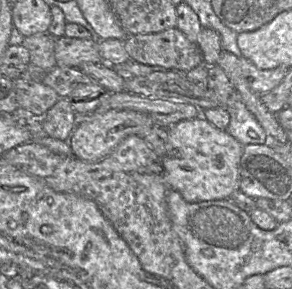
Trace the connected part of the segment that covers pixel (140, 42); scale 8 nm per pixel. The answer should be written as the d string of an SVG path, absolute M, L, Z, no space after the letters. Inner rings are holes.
M177 27L159 33L127 35L124 42L130 59L141 64L188 72L203 63L197 44L191 42Z

